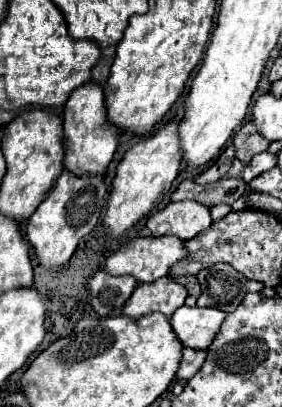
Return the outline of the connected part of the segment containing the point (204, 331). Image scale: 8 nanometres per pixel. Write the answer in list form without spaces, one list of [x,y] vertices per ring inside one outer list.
[[[181,306],[171,316],[171,326],[185,348],[207,350],[223,320],[225,320],[225,312],[217,308]]]

